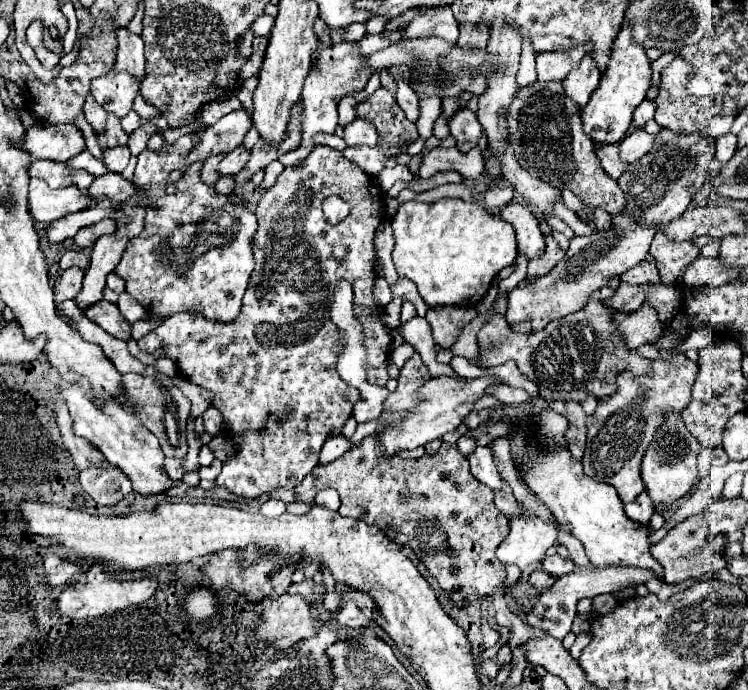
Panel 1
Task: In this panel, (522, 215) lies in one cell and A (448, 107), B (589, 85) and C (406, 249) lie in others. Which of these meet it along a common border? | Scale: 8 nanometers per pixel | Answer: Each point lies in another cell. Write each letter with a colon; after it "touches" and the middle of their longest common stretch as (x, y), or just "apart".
A: apart
B: apart
C: touches (513, 230)

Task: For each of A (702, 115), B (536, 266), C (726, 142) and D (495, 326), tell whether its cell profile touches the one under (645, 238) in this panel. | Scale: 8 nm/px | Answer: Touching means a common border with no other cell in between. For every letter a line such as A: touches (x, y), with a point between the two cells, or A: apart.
A: touches (688, 133)
B: touches (553, 266)
C: touches (714, 147)
D: touches (560, 318)

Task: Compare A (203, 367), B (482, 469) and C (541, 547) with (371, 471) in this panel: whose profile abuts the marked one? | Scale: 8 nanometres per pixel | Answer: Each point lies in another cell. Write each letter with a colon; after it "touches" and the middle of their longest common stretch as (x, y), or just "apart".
A: touches (296, 484)
B: touches (477, 478)
C: touches (499, 544)

